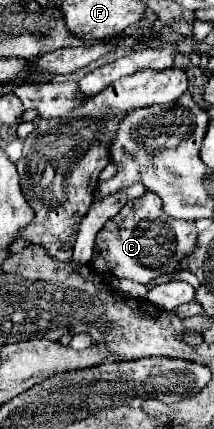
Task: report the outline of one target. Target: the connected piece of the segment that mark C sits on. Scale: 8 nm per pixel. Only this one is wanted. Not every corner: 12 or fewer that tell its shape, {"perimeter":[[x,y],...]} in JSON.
{"perimeter":[[158,195],[126,203],[90,267],[146,285],[194,251],[194,223]]}

